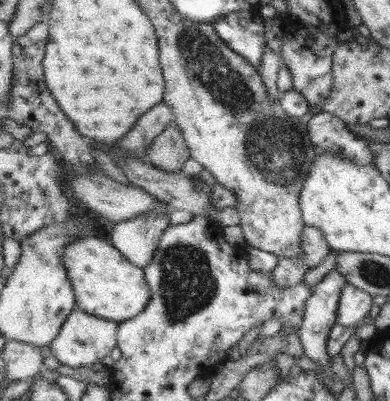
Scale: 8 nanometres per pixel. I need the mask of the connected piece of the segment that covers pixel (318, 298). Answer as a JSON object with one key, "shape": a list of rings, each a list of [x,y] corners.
{"shape":[[[337,269],[329,271],[313,286],[313,294],[305,306],[301,327],[296,337],[300,340],[304,355],[313,359],[321,369],[325,369],[330,356],[326,354],[326,343],[331,328],[336,324],[341,290],[347,279]]]}

